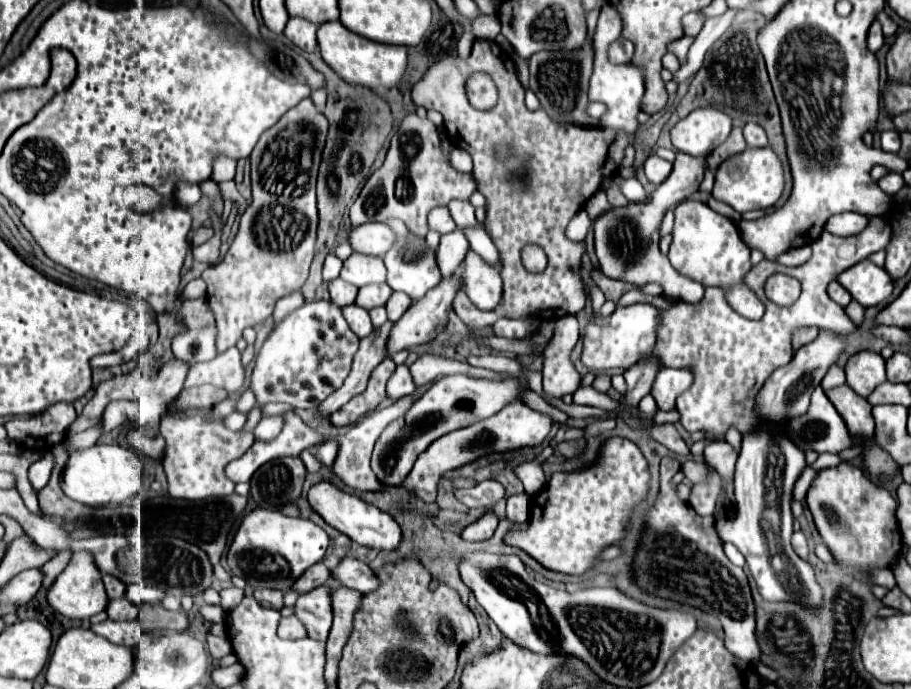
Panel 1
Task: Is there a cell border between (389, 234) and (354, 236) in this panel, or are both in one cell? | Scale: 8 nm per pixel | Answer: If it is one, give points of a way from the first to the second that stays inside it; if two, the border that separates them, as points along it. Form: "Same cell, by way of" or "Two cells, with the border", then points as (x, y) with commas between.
Same cell, by way of (371, 231)

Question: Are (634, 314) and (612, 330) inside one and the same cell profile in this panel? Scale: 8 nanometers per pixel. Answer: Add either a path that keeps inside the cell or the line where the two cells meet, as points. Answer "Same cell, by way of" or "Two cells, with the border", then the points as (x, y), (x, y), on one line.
Same cell, by way of (614, 334)

